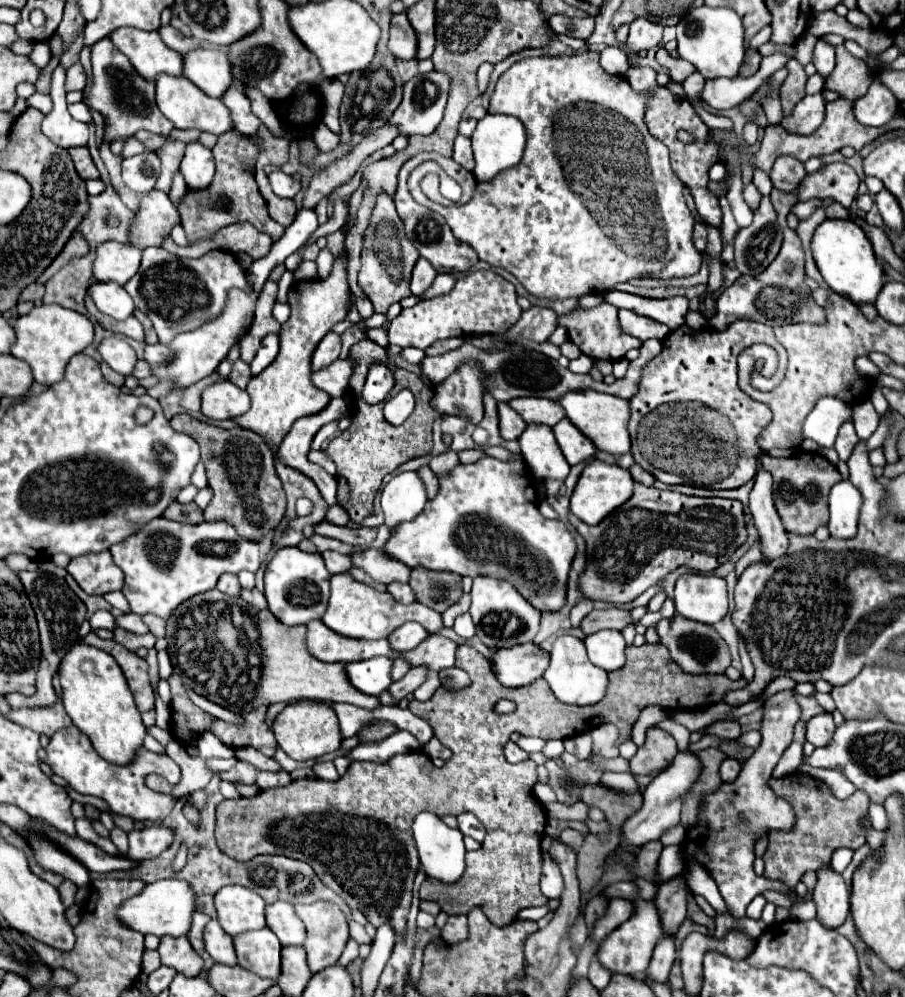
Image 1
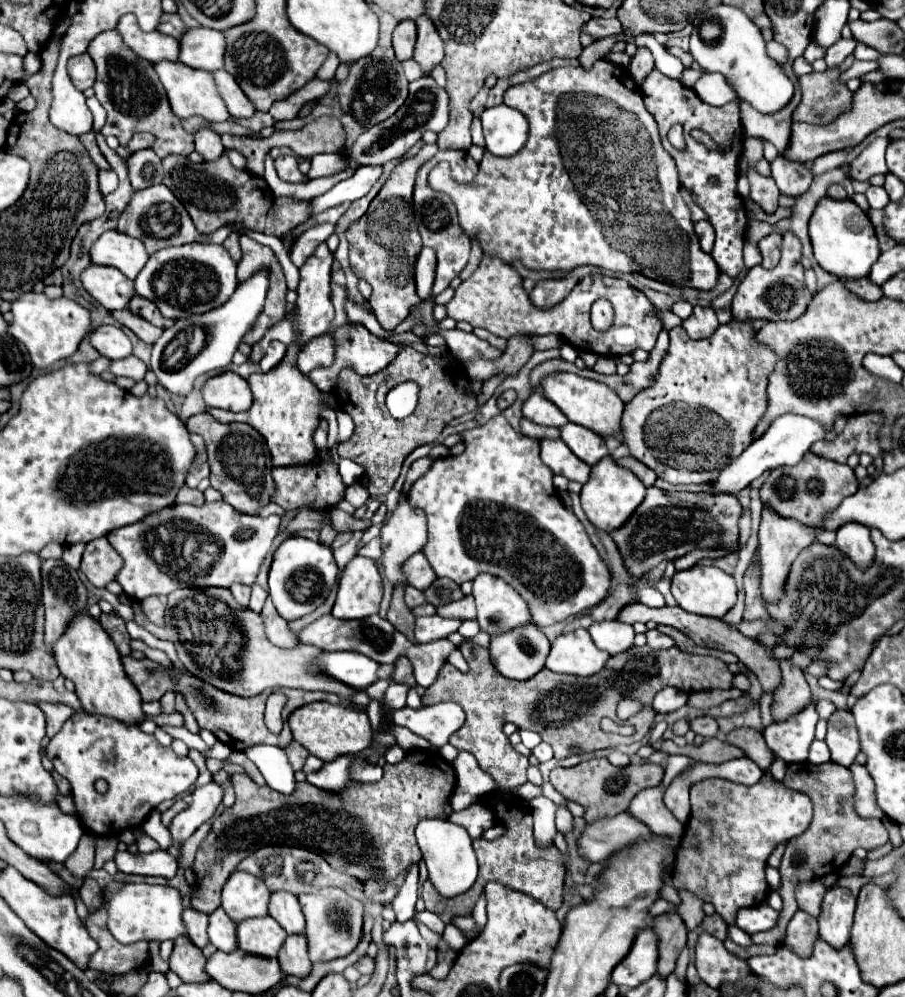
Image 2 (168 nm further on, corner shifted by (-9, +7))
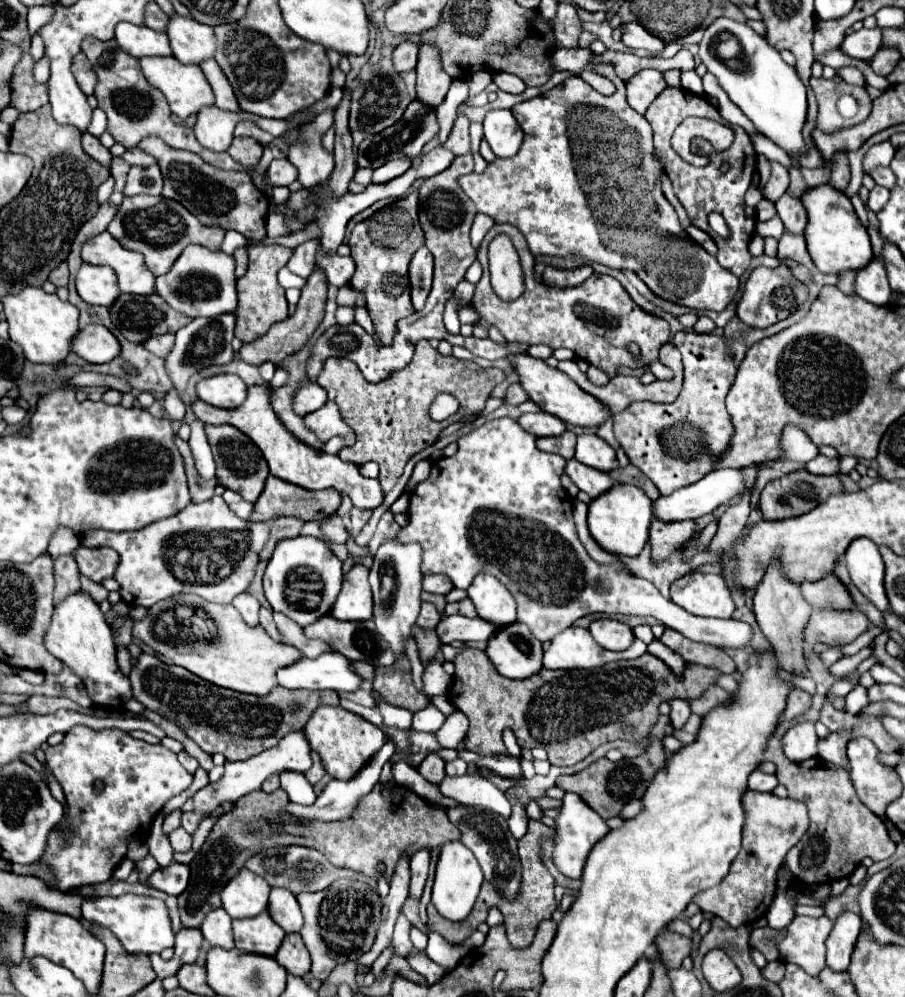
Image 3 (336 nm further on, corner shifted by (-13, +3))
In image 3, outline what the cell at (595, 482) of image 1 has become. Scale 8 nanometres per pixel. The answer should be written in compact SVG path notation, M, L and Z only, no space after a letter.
M615 483L609 491L589 503L589 531L593 539L615 555L639 555L647 543L647 531L651 525L651 499L635 485Z

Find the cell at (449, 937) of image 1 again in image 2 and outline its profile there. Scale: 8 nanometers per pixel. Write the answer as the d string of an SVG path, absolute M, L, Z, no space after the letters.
M481 895L479 897L479 901L477 901L477 905L475 905L475 909L473 909L473 919L477 921L477 925L479 925L479 931L485 927L485 921L487 921L487 901L485 901L485 895Z

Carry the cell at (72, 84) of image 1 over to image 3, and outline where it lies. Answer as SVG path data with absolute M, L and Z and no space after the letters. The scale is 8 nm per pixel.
M77 53L73 57L73 67L71 67L75 79L77 79L77 85L79 89L85 93L85 95L93 95L95 91L95 83L97 83L97 75L93 73L91 69L91 63L89 59L83 55L83 53Z

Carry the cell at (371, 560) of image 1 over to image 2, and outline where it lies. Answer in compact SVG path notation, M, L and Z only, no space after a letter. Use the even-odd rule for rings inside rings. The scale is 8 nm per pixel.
M423 553L411 557L411 559L407 561L405 571L407 571L409 585L413 585L413 587L419 589L419 591L425 591L425 589L427 589L427 587L437 579L435 571L431 569L431 565L427 563L427 559L425 559ZM431 571L433 571L433 573L431 573Z

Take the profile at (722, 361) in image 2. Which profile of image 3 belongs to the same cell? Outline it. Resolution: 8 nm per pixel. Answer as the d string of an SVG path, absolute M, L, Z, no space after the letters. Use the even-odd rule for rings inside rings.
M681 331L673 337L673 343L679 347L685 367L679 397L673 403L631 403L625 411L613 415L615 439L623 447L629 461L657 485L661 495L669 495L671 491L687 487L707 475L711 471L711 463L715 463L715 459L719 459L719 455L723 455L723 451L727 451L731 445L731 435L735 429L731 427L731 419L725 409L725 397L737 373L737 363L727 345L731 341L723 335L697 335L691 331ZM683 421L695 427L687 427ZM677 423L679 427L673 427ZM669 427L671 431L665 431ZM661 435L663 445L671 443L675 455L661 445Z

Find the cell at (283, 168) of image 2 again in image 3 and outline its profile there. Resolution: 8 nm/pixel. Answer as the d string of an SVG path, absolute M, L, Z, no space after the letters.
M275 159L269 169L267 175L271 179L271 185L291 185L293 181L297 181L297 167L287 161L287 159Z

